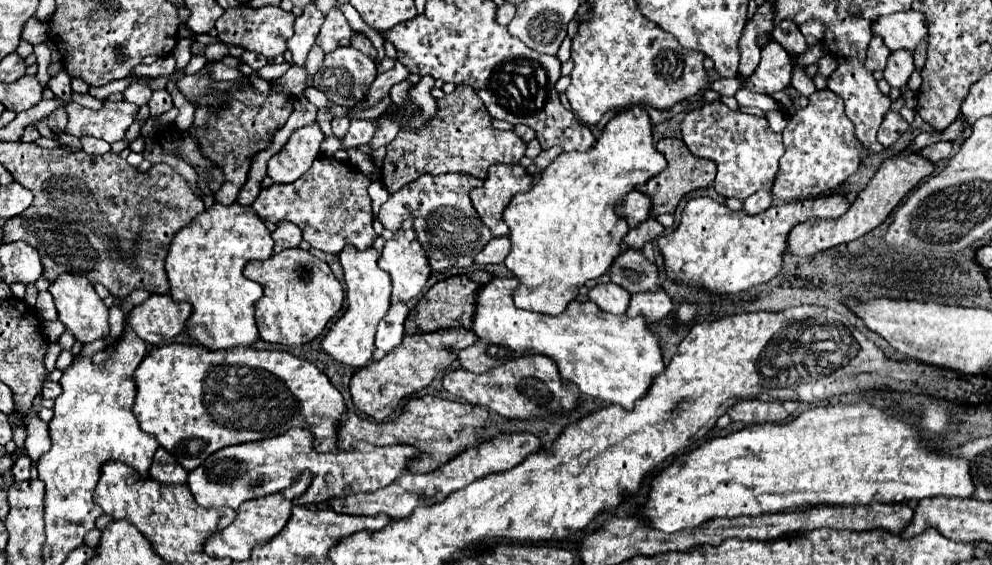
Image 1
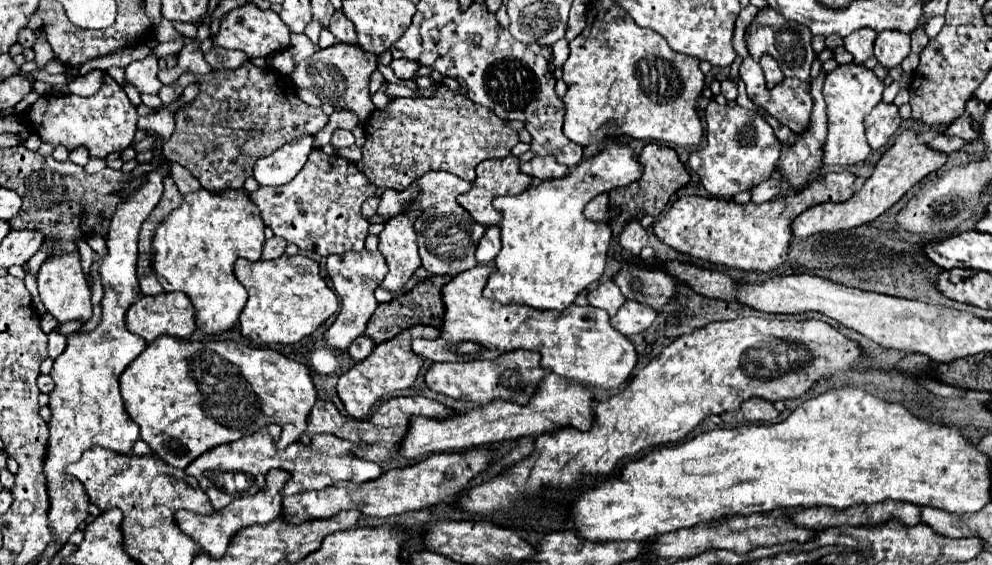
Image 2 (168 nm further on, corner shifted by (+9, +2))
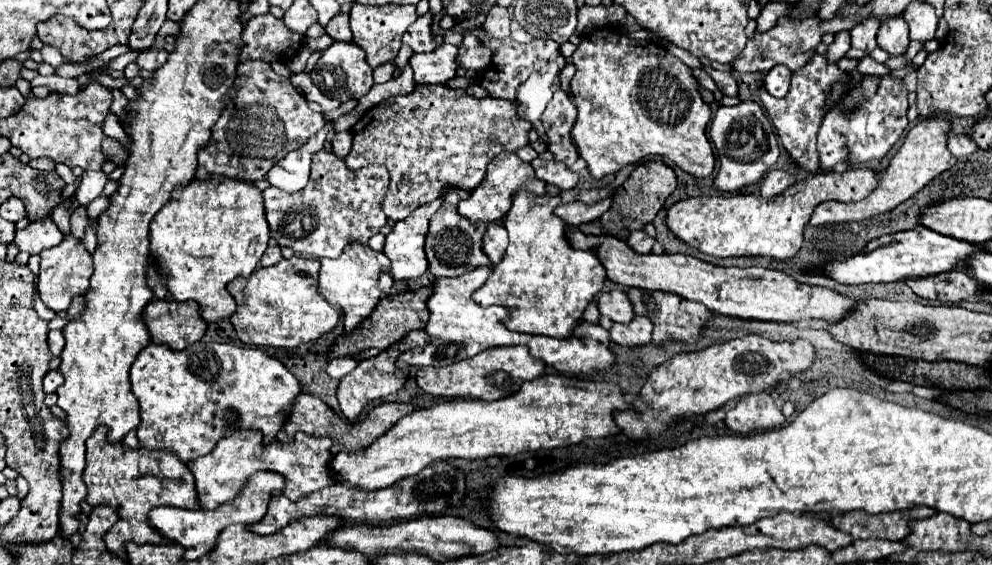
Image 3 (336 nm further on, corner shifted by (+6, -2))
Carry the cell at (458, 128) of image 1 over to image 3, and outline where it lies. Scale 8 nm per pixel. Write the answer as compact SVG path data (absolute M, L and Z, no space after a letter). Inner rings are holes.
M417 85L413 93L391 97L371 107L357 125L351 127L353 149L345 157L345 165L353 171L369 163L385 165L391 175L389 191L381 203L385 215L393 221L409 217L417 207L435 201L445 187L455 185L473 191L485 177L487 163L503 151L517 151L529 143L527 133L533 125L515 115L515 103L505 99L473 99L463 89L449 89L447 85Z

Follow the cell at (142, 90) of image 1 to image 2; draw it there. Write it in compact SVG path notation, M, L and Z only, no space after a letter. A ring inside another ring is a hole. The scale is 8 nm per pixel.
M150 53L146 59L132 61L126 67L126 81L134 83L140 93L158 93L162 83L156 77L158 73L158 59Z

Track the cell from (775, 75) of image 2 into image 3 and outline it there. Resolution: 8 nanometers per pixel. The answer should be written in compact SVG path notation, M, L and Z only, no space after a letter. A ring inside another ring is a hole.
M775 65L767 75L765 75L765 89L773 97L783 97L789 91L789 81L791 81L791 71L785 65Z

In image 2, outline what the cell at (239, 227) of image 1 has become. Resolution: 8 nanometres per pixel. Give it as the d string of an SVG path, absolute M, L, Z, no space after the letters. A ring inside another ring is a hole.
M198 189L198 191L192 191L192 193L184 195L182 205L180 205L178 209L174 209L174 211L156 227L154 239L152 239L152 255L154 255L154 257L152 257L152 267L154 267L156 277L160 279L160 285L164 287L164 291L182 291L182 293L186 293L186 295L190 297L190 301L192 301L194 307L196 307L196 327L198 327L200 331L204 331L206 335L220 335L220 333L224 333L224 331L228 331L228 329L232 329L232 327L236 325L238 315L240 315L240 309L242 309L242 305L244 305L244 301L246 301L246 295L248 295L248 293L242 289L240 281L236 281L236 277L234 277L234 263L236 263L236 259L240 259L240 257L250 259L250 257L256 255L256 253L258 253L258 257L254 257L254 259L260 259L264 241L266 241L266 237L264 237L264 223L262 223L260 215L258 215L256 205L252 205L252 201L250 201L250 197L248 197L248 193L246 193L244 189L222 189L222 191Z

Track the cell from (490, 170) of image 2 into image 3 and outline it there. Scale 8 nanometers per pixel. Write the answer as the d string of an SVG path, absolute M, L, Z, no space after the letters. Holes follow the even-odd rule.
M499 153L497 157L493 157L489 161L487 175L481 181L481 185L471 191L469 199L459 201L457 209L471 223L499 223L499 221L503 221L507 211L511 209L511 197L517 191L531 191L535 195L543 195L545 193L545 183L535 177L531 163L521 161L515 153Z

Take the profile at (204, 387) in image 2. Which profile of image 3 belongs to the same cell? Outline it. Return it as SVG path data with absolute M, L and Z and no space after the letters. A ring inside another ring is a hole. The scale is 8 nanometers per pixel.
M197 341L183 351L173 351L167 345L149 343L135 363L131 365L131 391L141 405L141 425L137 437L147 449L167 449L179 455L183 463L203 457L215 449L219 439L229 437L241 429L265 431L263 443L277 441L277 433L283 429L297 397L303 393L297 377L269 353L257 347L237 347L231 343L203 343Z

